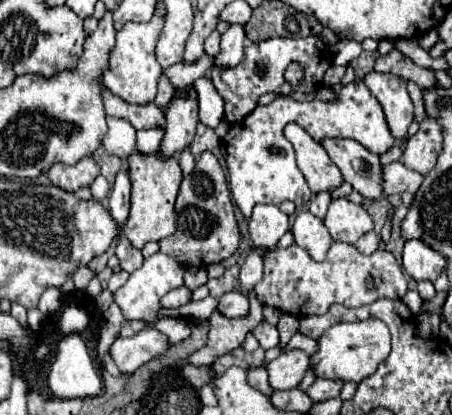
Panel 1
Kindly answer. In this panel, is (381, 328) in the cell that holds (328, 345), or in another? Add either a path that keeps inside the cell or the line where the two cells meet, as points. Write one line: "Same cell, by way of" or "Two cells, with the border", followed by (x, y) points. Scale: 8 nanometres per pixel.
Same cell, by way of (351, 341), (356, 335)

